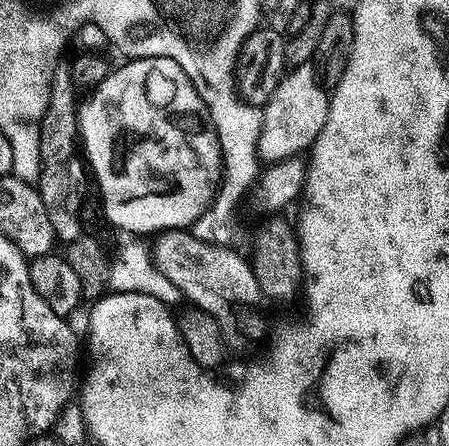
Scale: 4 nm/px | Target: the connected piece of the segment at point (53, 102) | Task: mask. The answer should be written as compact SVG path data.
M61 58L54 66L46 114L42 114L38 142L34 145L40 155L38 191L46 206L46 214L50 214L50 226L54 226L56 239L64 246L75 242L85 231L84 224L80 221L80 207L84 204L84 183L87 180L89 183L90 180L85 161L78 151L80 123L78 95L75 91L77 89L72 82L71 63Z

